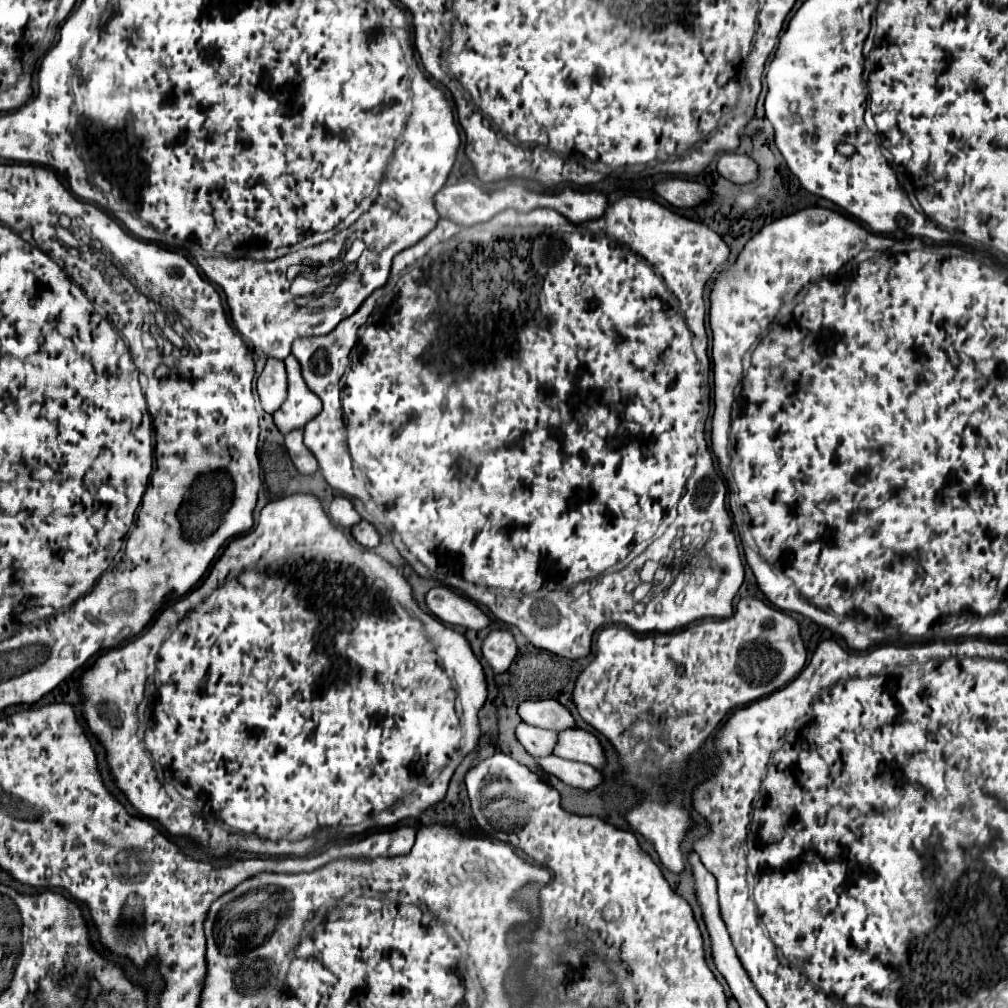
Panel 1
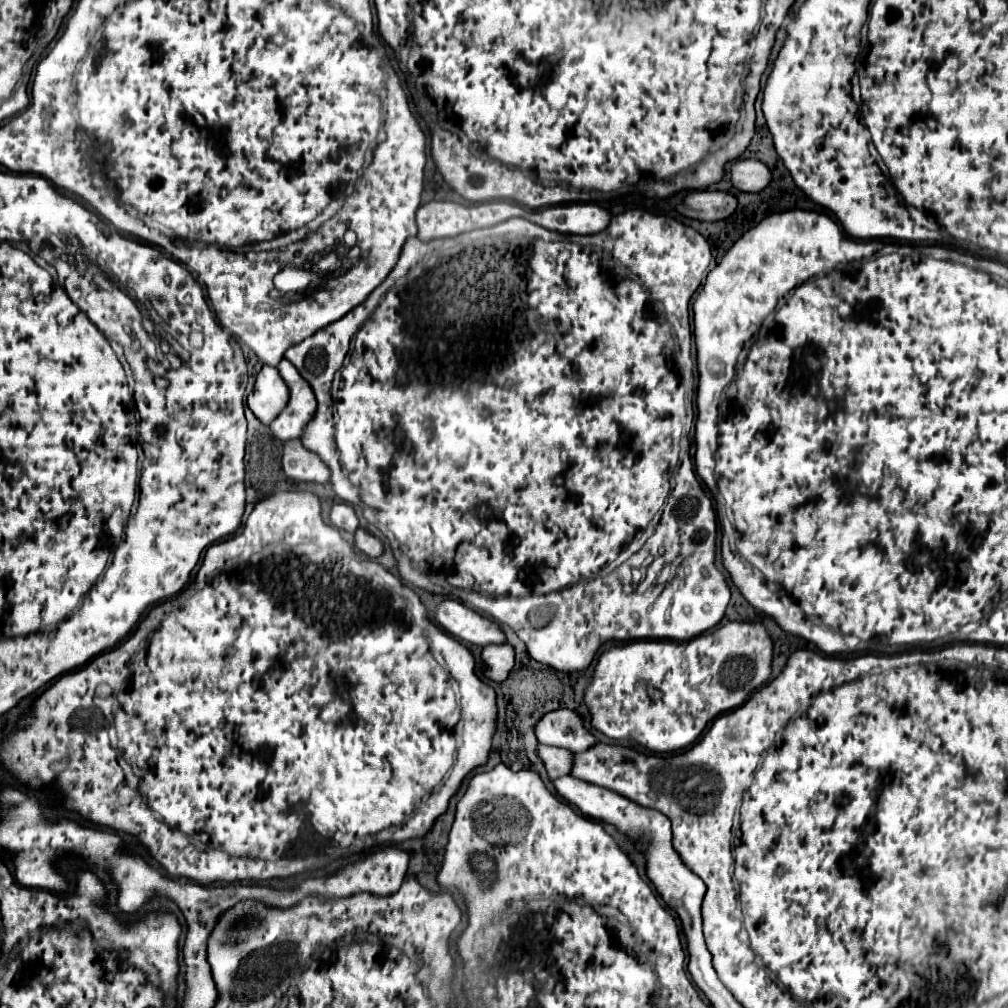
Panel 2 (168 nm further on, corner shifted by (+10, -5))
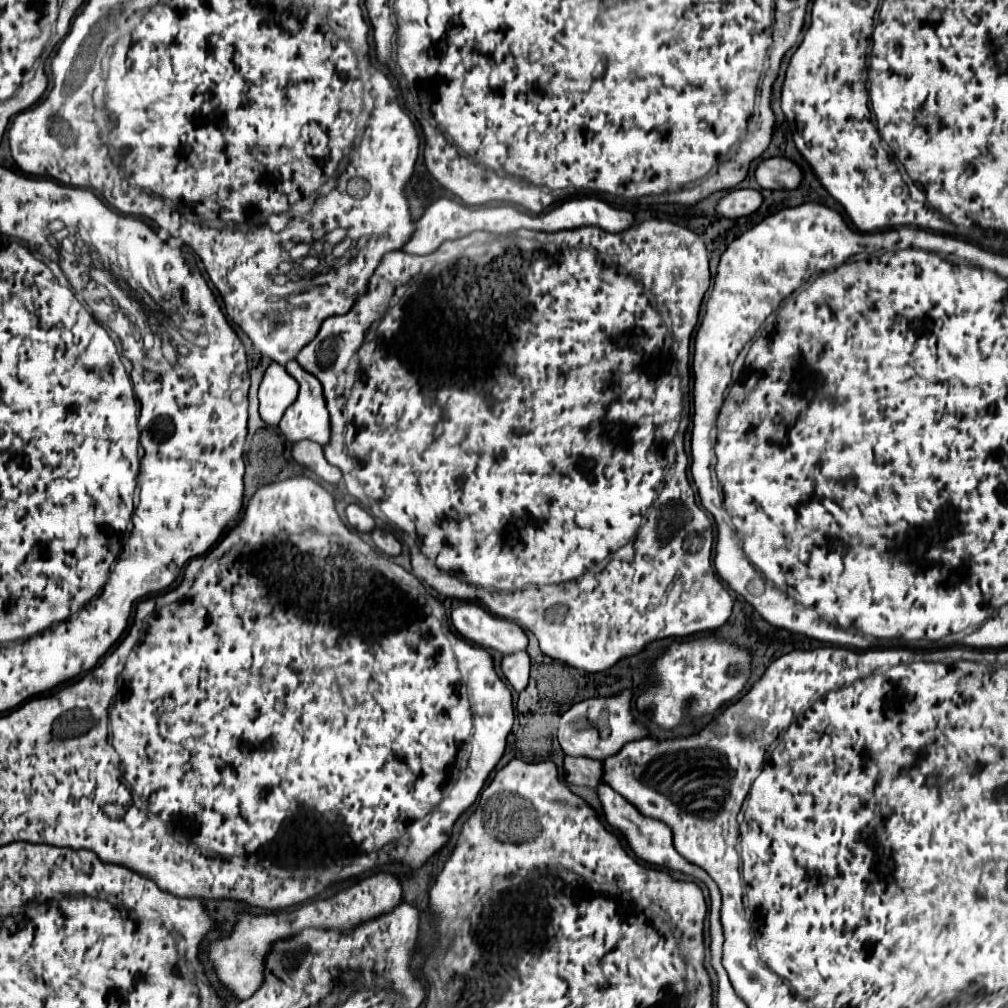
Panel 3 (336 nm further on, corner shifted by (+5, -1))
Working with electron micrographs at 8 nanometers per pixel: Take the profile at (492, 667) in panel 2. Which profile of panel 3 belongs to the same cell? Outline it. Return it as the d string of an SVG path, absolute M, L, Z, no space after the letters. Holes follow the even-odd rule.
M515 653L515 655L503 657L501 669L503 669L505 679L511 683L511 687L515 691L523 691L527 687L527 683L529 683L529 669L531 669L527 653Z

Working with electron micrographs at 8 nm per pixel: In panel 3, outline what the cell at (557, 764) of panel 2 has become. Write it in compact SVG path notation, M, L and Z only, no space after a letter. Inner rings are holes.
M565 757L565 779L571 785L585 785L597 789L603 785L601 781L601 761L593 761L587 757Z

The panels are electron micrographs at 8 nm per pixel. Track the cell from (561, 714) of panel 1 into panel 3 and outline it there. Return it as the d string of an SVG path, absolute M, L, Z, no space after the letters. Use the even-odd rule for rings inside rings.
M621 691L613 697L593 697L585 699L577 705L573 705L567 713L563 713L557 739L565 751L565 755L571 757L593 757L593 759L605 759L611 757L613 753L619 753L623 745L629 741L637 741L649 735L649 729L635 721L631 713L631 701L633 701L633 691Z

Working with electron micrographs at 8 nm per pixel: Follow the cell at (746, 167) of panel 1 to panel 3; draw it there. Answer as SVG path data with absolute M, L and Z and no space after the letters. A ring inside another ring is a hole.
M771 157L759 163L755 179L763 189L797 189L803 179L803 171L787 157Z

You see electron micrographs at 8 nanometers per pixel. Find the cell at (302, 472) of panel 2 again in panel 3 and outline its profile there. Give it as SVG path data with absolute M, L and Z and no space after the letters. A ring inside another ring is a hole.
M299 441L299 443L295 443L293 445L293 459L299 465L311 469L317 477L321 477L323 481L327 481L331 485L337 485L341 481L341 477L343 477L337 467L327 463L327 459L323 455L323 447L313 443L313 441Z

